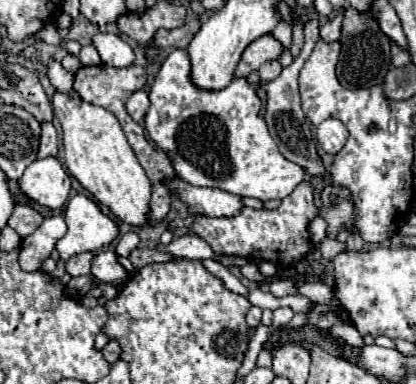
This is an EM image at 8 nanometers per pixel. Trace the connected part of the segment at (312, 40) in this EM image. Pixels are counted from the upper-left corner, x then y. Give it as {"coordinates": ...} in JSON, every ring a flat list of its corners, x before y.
{"coordinates":[[309,19,305,23,305,45,301,49,301,55,289,67,285,67,283,73,277,79,273,79,271,83,263,83,261,81,261,85,267,89,267,113,265,113,265,119,269,123,269,131,271,131,273,139,275,139,275,143,277,143,281,155,285,159,297,163,299,167,303,167,309,177,329,179,329,173,327,173,325,163,323,163,323,151,321,151,321,147,317,145,317,141,311,135,307,117,305,117,305,113,301,109,301,99,299,99,299,89,297,89,299,71,301,71,303,63,307,61,307,57,311,55,317,39,319,39,319,23,317,23,317,19]]}

